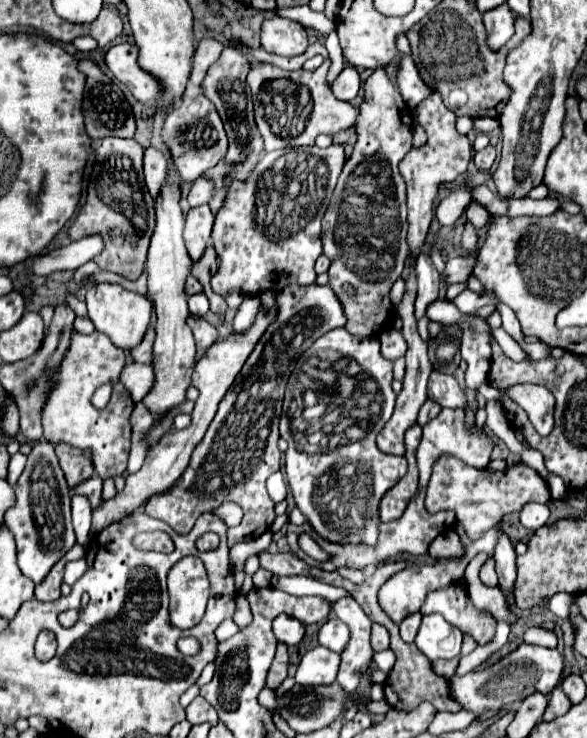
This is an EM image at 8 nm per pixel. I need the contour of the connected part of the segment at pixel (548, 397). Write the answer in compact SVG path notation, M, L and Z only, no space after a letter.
M516 384L504 393L518 407L522 407L534 425L536 433L546 437L554 429L554 395L546 387L532 384Z

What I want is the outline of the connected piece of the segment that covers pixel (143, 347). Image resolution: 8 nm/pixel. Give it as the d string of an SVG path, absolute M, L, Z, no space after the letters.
M154 329L146 331L146 335L144 335L142 343L130 349L130 355L132 355L132 359L134 359L136 363L150 363L148 359L150 359L150 351L152 351L152 343L154 343Z

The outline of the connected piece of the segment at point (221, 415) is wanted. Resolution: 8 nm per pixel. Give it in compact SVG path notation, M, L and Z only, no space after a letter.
M290 285L284 291L280 291L276 295L276 303L278 303L278 315L272 323L272 327L262 335L260 343L254 347L252 355L248 357L248 363L244 363L240 375L236 377L234 385L228 389L228 393L224 395L214 421L210 423L204 439L196 445L190 465L186 467L186 471L182 473L182 477L162 495L154 495L152 499L148 499L146 503L146 513L154 519L162 519L164 523L168 523L176 533L184 535L188 533L196 519L204 513L204 511L214 511L216 507L220 507L224 501L234 501L244 509L244 519L238 527L232 529L228 541L230 547L234 547L238 541L252 541L256 537L260 537L264 531L270 529L272 521L274 521L274 501L270 499L268 491L266 491L266 479L276 473L280 469L280 449L278 449L278 419L280 419L280 411L282 411L282 399L284 399L284 389L288 383L288 377L298 361L298 357L324 333L328 333L330 329L336 327L344 327L346 317L342 313L342 305L338 301L338 297L332 293L332 289L328 285L320 287L320 285L308 285L308 287L300 287L300 285Z

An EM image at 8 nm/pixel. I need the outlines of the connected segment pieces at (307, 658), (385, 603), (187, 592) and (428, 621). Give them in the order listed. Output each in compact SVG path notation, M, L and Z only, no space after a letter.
M318 645L302 657L298 671L296 671L296 683L300 683L300 685L326 683L326 685L330 685L336 681L338 669L340 669L340 655Z
M490 529L490 531L488 531L486 535L482 535L482 537L484 537L484 539L480 539L478 543L470 543L470 545L466 547L468 553L464 555L464 559L450 559L450 561L446 561L446 563L436 563L436 565L418 563L418 565L410 565L410 567L406 567L404 571L392 575L392 577L380 587L380 593L378 593L380 607L382 607L382 609L388 613L388 617L390 617L392 621L396 621L396 623L400 623L406 615L420 611L420 607L422 607L422 603L424 603L428 591L434 591L434 589L440 589L440 587L446 587L448 583L458 581L460 577L464 577L466 563L468 563L476 553L486 551L486 553L492 555L492 551L494 551L494 543L496 543L496 533L494 533L494 529Z
M198 557L180 559L168 573L170 619L180 629L194 627L206 609L208 575Z
M432 613L422 617L422 625L414 643L430 661L452 659L460 655L462 631L450 625L442 615Z

